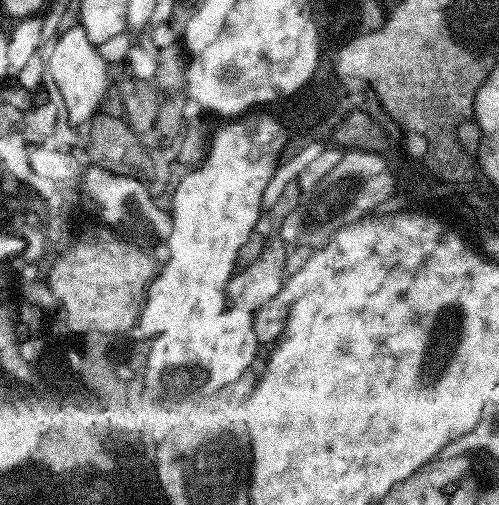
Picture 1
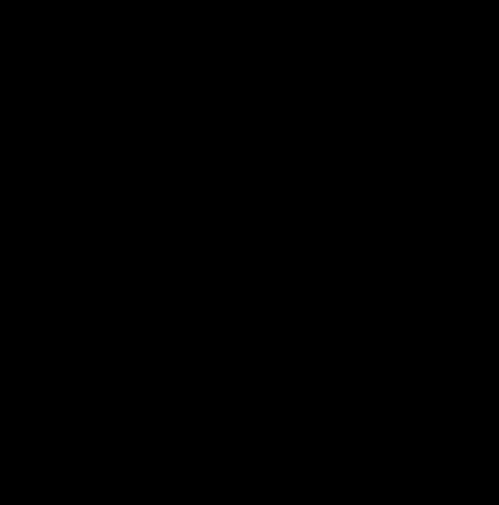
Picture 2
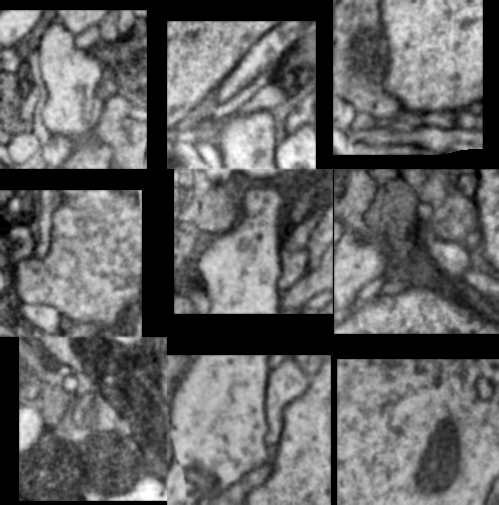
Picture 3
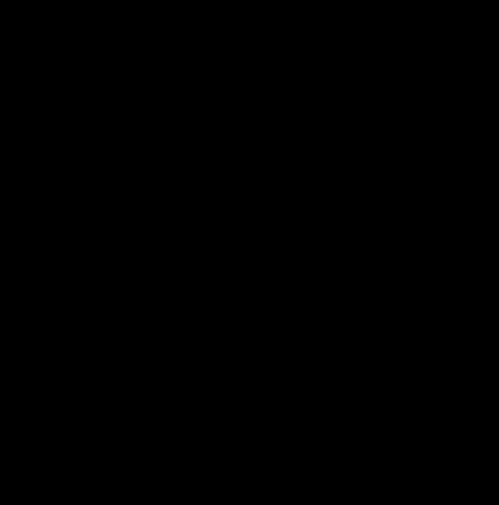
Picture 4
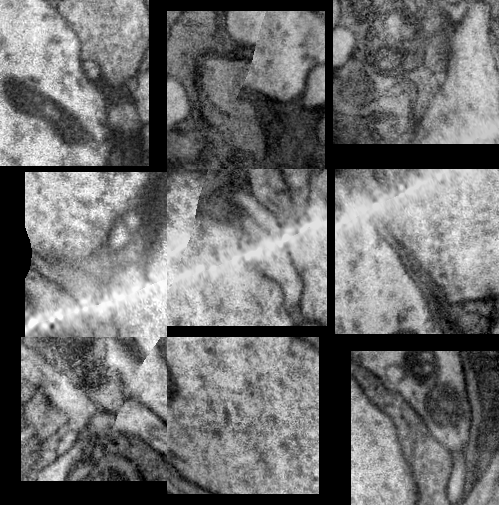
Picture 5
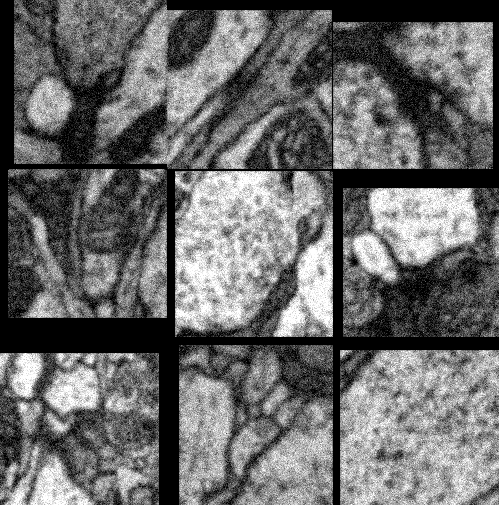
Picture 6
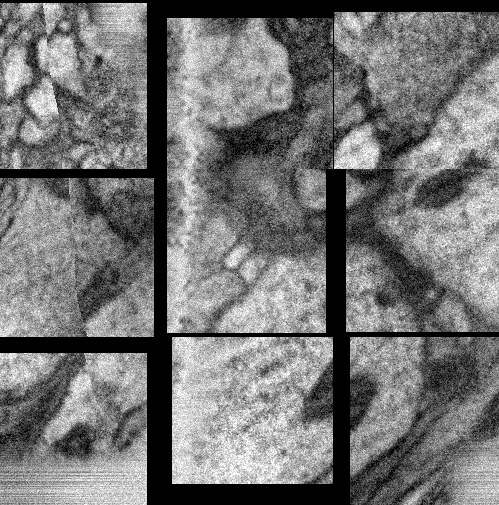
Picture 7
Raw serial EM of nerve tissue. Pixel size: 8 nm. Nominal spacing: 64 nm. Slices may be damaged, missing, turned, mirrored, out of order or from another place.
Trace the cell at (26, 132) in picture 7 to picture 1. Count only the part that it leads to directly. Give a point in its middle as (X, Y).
(116, 50)

